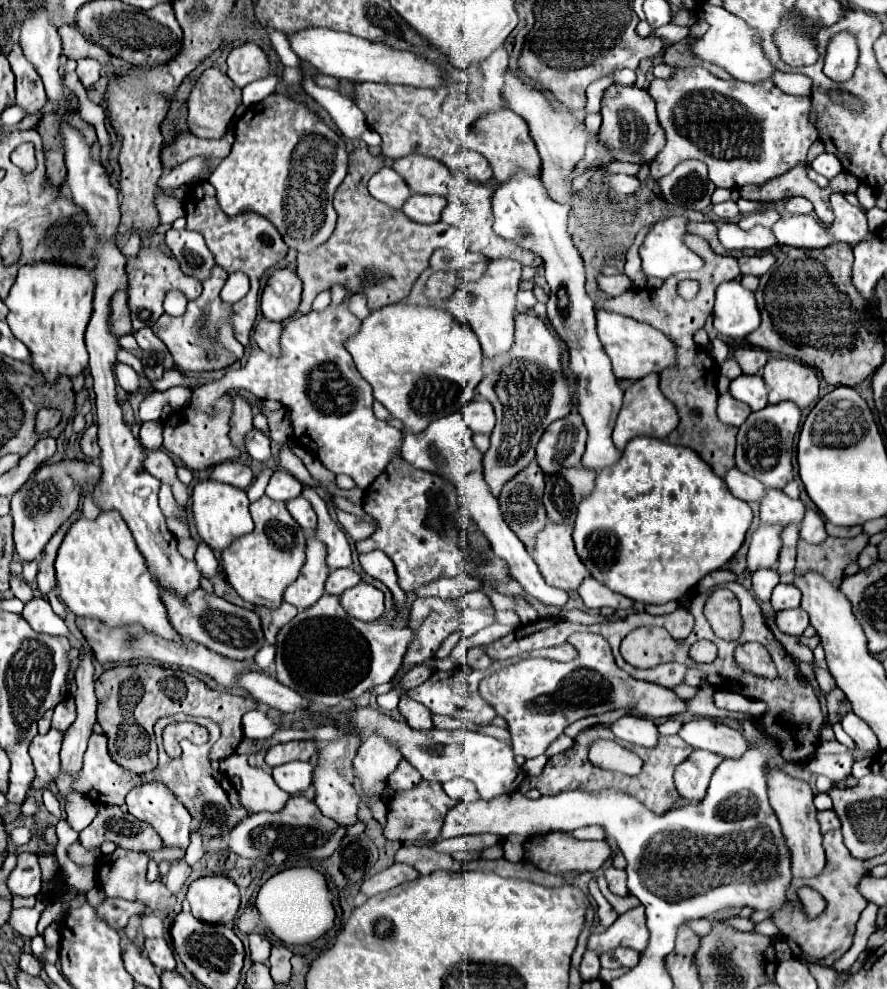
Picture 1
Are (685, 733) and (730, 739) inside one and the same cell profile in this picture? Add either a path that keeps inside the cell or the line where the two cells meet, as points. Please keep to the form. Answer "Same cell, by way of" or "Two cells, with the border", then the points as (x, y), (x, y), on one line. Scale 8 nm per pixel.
Same cell, by way of (707, 733)

